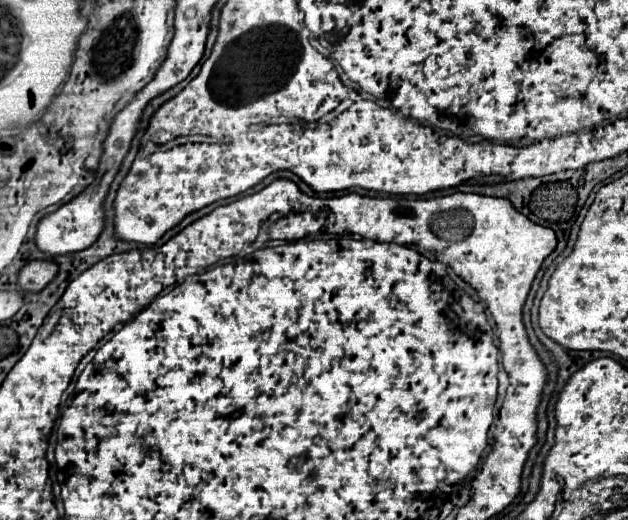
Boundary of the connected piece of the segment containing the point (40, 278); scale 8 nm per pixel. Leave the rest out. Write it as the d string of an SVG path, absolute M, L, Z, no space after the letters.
M31 260L19 272L19 288L37 292L43 290L57 276L57 264L53 260Z

